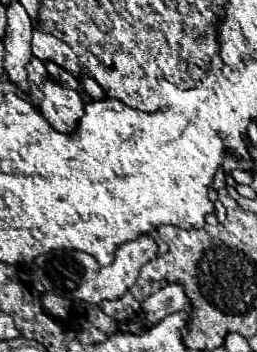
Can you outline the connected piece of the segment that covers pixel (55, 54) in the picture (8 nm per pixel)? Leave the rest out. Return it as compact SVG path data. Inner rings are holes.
M38 28L32 30L32 54L40 62L50 60L50 62L58 64L62 70L66 70L74 76L80 76L80 66L78 66L78 60L74 56L72 48L66 42L58 40L56 36L50 36Z

